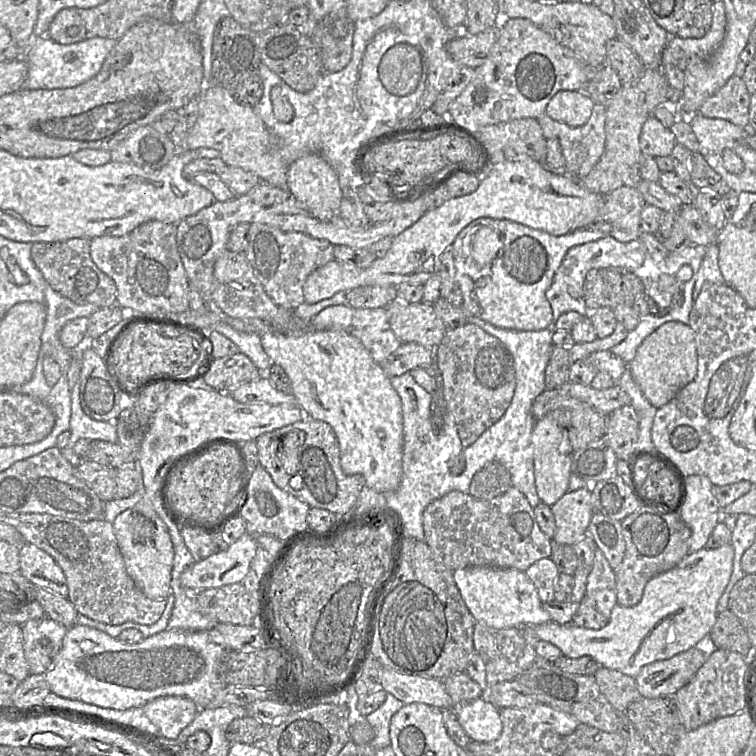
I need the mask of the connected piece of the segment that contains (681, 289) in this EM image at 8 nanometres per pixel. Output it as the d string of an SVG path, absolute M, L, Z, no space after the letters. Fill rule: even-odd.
M605 236L596 241L570 248L556 271L545 296L553 310L555 321L561 314L571 311L589 317L591 311L583 299L583 285L586 274L591 269L622 267L639 277L644 285L644 293L652 299L657 313L650 313L640 318L636 328L629 331L622 342L610 349L612 353L628 364L635 357L643 340L661 325L670 321L688 324L693 303L705 282L716 285L725 284L719 268L718 256L717 244L691 245L680 251L669 252L662 261L655 261L639 239L623 243L610 236Z

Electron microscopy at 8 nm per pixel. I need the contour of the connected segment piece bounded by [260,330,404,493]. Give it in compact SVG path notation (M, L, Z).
M337 330L309 331L299 336L287 335L280 332L266 332L260 335L260 340L263 349L270 357L273 364L281 366L288 375L292 386L292 394L295 396L297 404L304 414L313 419L324 421L333 428L339 443L340 464L343 472L347 475L362 475L365 479L365 485L377 492L384 493L396 490L400 485L403 475L404 426L402 402L400 396L390 382L390 377L383 371L380 364L373 359L362 342L357 337L347 332Z

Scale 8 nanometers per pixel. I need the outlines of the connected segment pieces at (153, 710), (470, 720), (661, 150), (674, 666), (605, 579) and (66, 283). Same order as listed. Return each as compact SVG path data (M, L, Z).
M182 696L158 697L142 708L145 715L160 731L160 737L168 740L176 740L199 711L192 699Z
M483 696L459 706L459 723L472 741L491 742L502 732L500 709Z
M653 115L645 120L639 137L643 155L653 158L669 156L676 143L675 135L670 128L663 126Z
M709 638L674 657L643 666L635 677L637 689L643 698L674 696L685 686L706 662L712 652Z
M598 548L595 551L592 570L587 578L586 598L608 620L612 609L618 604L616 572Z
M72 238L59 242L35 242L31 247L31 258L45 281L61 296L78 305L91 304L99 309L117 305L116 284L93 262L90 240Z

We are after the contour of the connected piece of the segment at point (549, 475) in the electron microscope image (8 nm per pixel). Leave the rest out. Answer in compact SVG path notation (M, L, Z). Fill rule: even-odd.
M555 410L536 420L531 433L534 454L534 474L537 494L542 503L552 506L565 493L571 475L573 450L568 439L570 413L566 410Z

